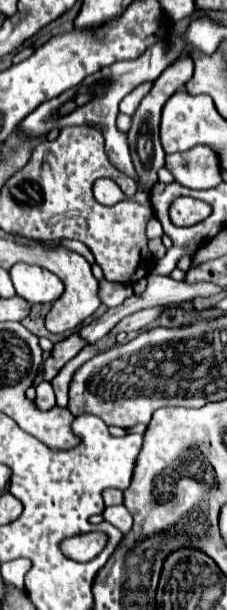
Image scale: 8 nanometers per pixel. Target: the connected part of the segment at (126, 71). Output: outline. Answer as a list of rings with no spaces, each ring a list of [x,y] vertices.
[[[172,36],[172,44],[170,44],[170,50],[162,44],[154,44],[148,52],[142,54],[140,60],[128,60],[128,62],[116,62],[116,64],[110,64],[102,70],[98,70],[96,74],[84,78],[84,82],[80,82],[78,86],[62,92],[60,96],[52,98],[52,100],[46,100],[42,102],[34,112],[30,112],[18,126],[20,134],[24,136],[30,136],[30,138],[46,138],[46,134],[52,130],[52,128],[66,128],[66,126],[94,126],[98,128],[102,134],[104,134],[104,140],[106,140],[106,154],[110,158],[110,162],[122,170],[126,176],[138,180],[138,174],[132,166],[132,160],[130,160],[130,152],[128,152],[128,142],[126,142],[126,134],[120,132],[116,128],[116,116],[118,116],[118,104],[120,100],[132,92],[138,84],[146,82],[146,80],[156,80],[162,70],[166,70],[180,52],[188,52],[188,46],[186,42],[182,42],[182,38],[178,36]]]

